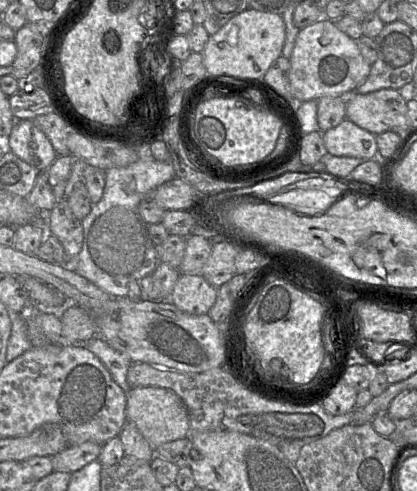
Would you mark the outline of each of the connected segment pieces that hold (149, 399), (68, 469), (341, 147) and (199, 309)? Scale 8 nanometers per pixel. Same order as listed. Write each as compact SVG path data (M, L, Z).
M137 387L127 393L127 422L133 424L143 437L156 449L160 445L190 436L188 411L172 390L161 387Z
M84 442L77 446L67 446L51 457L54 472L73 473L97 460L102 446L95 442Z
M344 119L338 126L322 133L327 153L337 157L353 157L363 160L378 156L376 135Z
M181 273L169 301L178 309L192 315L208 314L214 305L217 288L202 275Z

